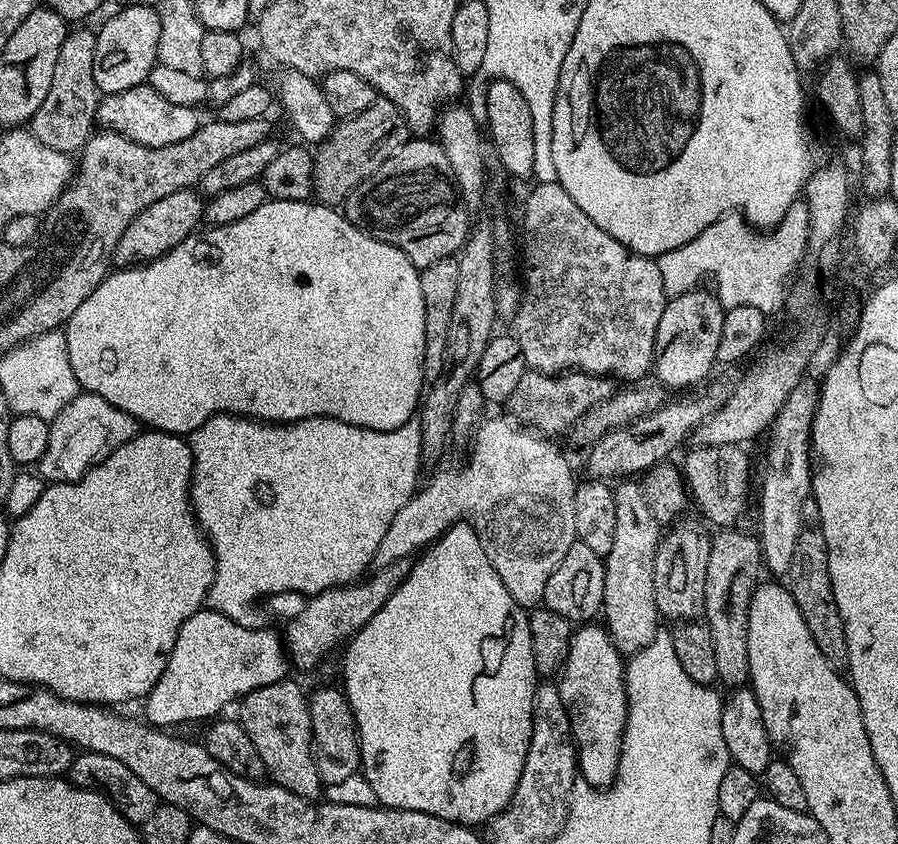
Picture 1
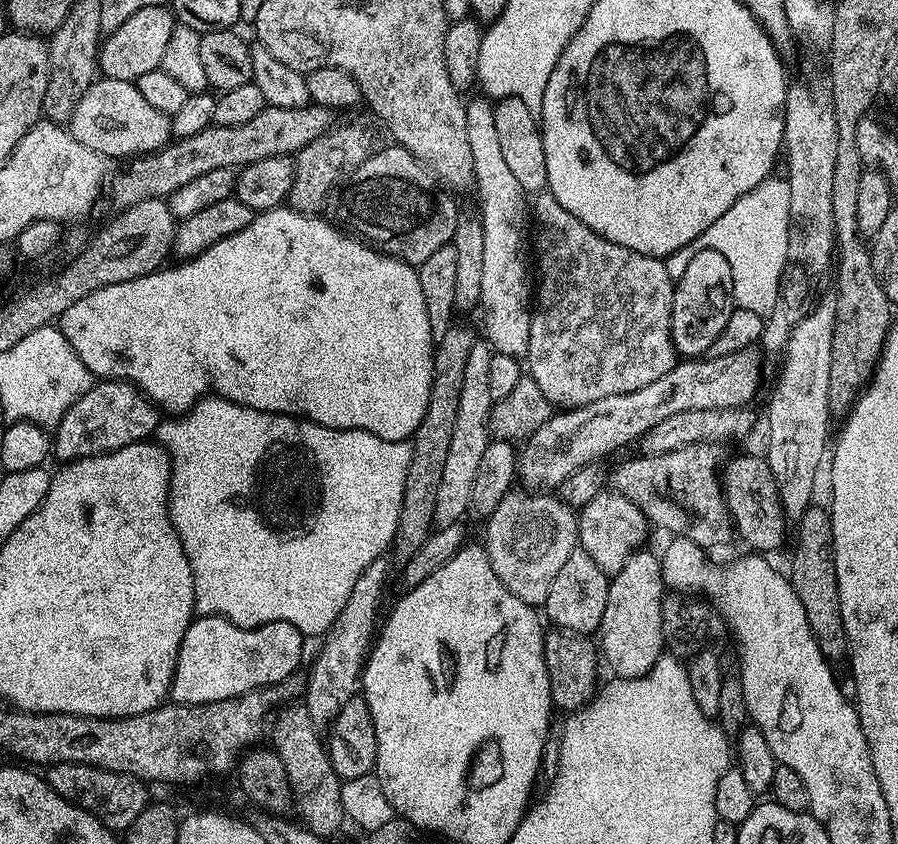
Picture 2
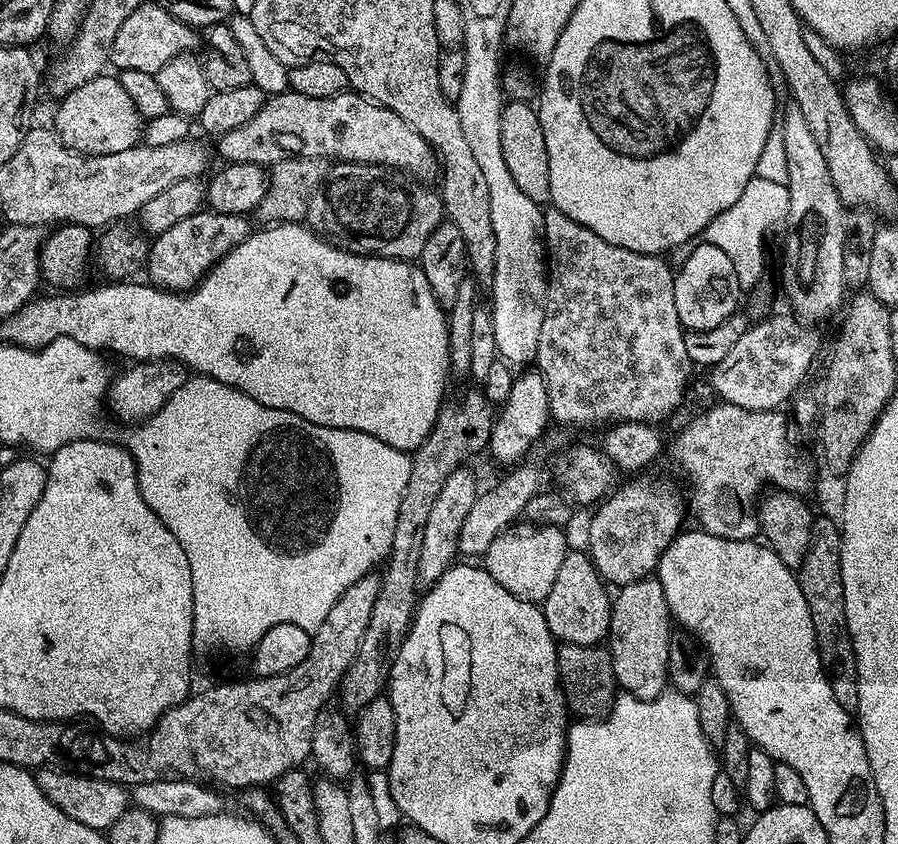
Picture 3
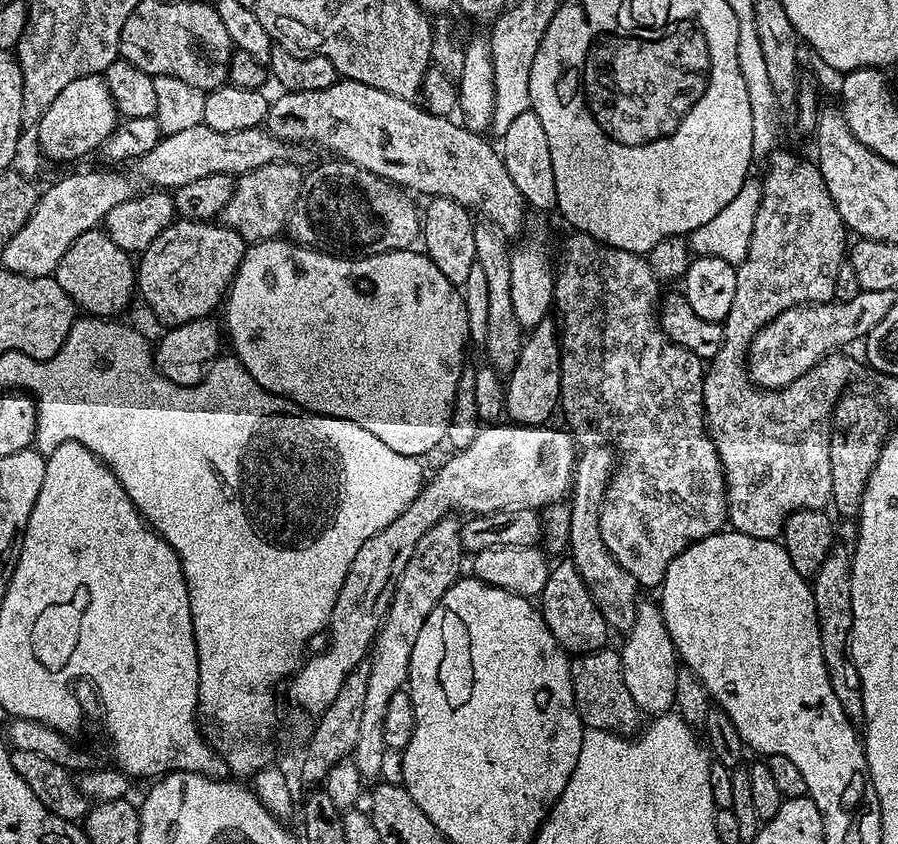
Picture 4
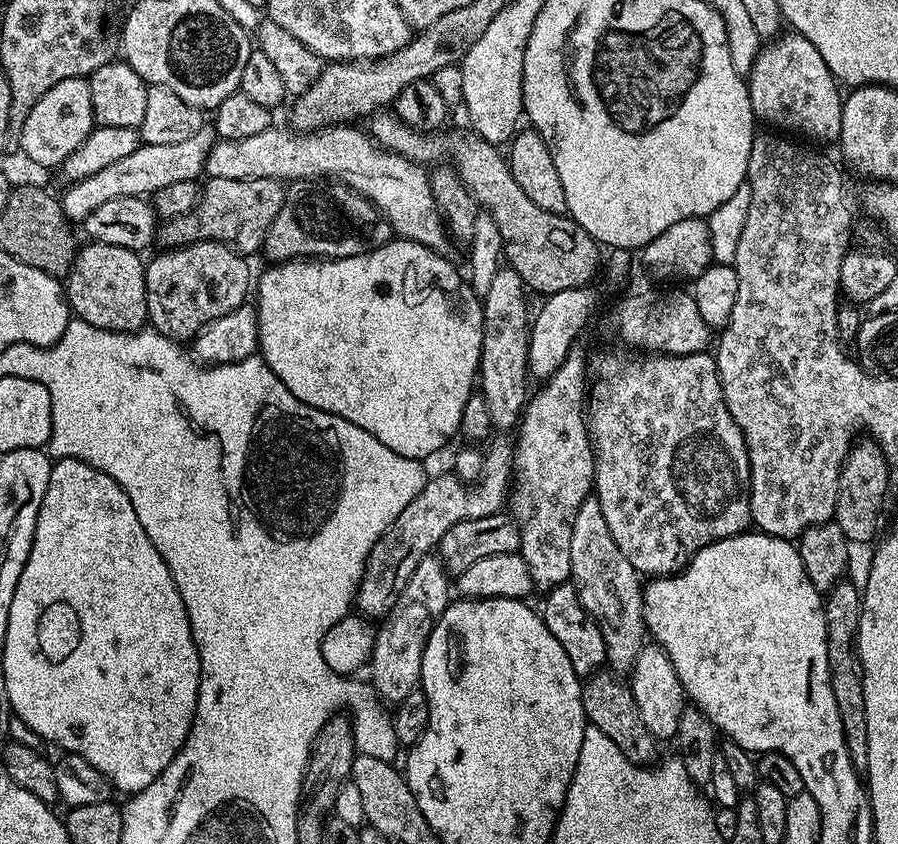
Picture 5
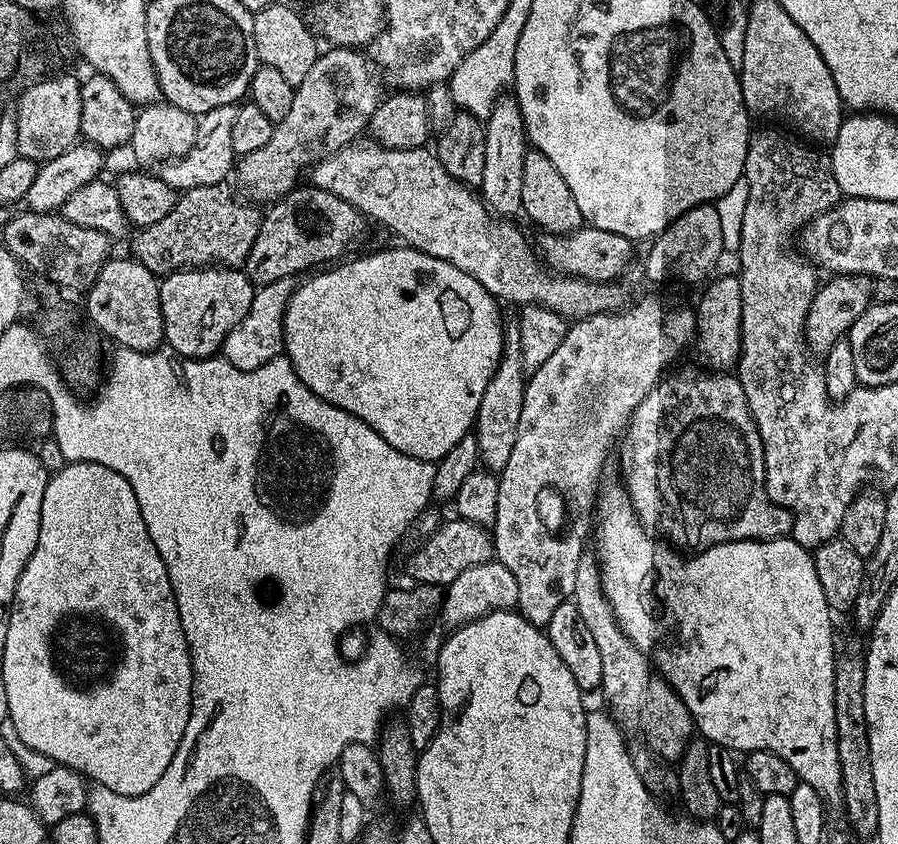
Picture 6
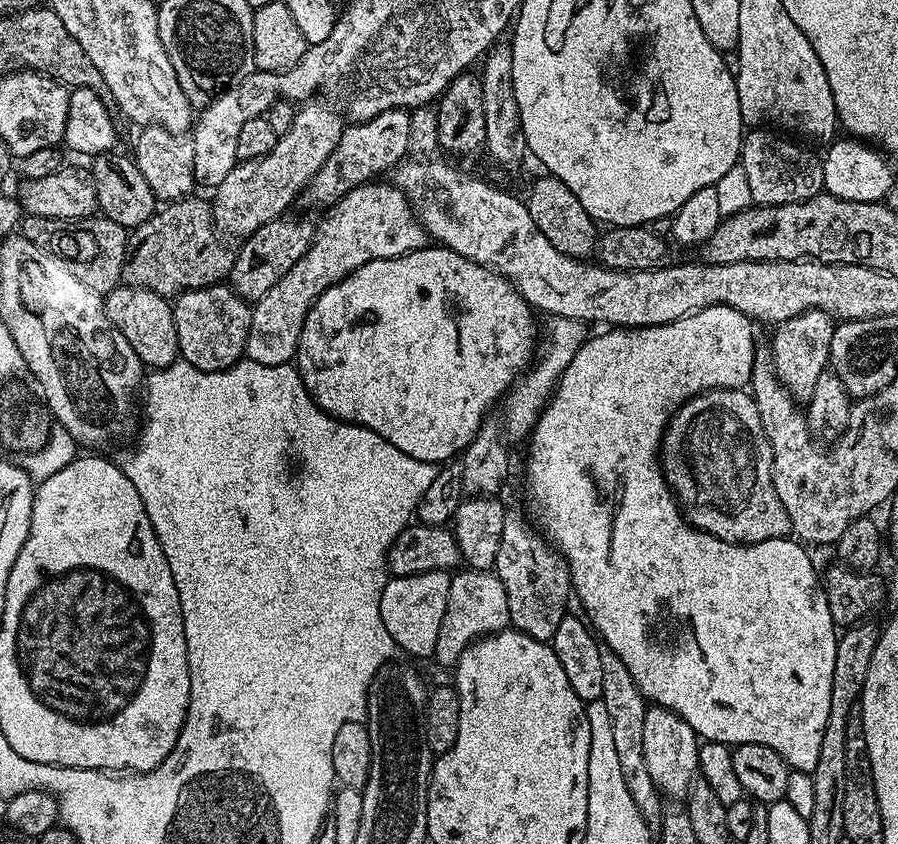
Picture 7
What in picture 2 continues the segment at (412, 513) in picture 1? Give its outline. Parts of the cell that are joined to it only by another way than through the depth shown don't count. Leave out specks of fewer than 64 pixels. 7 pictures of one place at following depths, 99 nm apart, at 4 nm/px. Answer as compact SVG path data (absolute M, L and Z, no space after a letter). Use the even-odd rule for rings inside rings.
M513 490L498 502L498 506L487 517L488 529L484 532L482 547L488 552L490 566L494 574L514 594L514 598L522 598L522 602L533 606L542 606L550 594L550 585L558 570L566 563L566 558L578 547L578 516L577 513L556 494L545 494L540 490ZM381 558L370 562L370 566L366 566L362 574L358 574L346 606L342 606L336 623L330 629L330 635L327 637L329 640L321 646L320 653L312 664L312 670L306 675L302 704L317 726L331 725L342 706L346 706L346 702L350 702L350 698L354 698L361 691L364 662L374 643L378 621L381 619L380 603L384 600L384 579L388 576L386 561L387 559Z

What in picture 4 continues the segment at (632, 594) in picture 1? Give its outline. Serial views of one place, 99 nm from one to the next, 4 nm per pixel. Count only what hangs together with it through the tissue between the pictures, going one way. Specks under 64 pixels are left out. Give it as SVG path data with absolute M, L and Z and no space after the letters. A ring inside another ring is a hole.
M637 603L634 626L623 640L624 648L619 649L622 678L626 678L626 690L630 690L630 698L634 698L641 713L671 713L676 702L676 683L681 665L678 663L674 642L666 630L659 603Z

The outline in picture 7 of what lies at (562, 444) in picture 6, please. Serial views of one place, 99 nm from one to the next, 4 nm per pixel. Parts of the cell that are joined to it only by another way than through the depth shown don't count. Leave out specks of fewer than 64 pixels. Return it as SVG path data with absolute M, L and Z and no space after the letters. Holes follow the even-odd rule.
M512 507L505 511L494 571L502 586L506 586L506 602L510 606L509 625L530 638L548 642L551 641L554 630L558 630L558 622L562 622L569 611L568 596L570 600L574 592L572 575L568 572L568 561L521 512Z

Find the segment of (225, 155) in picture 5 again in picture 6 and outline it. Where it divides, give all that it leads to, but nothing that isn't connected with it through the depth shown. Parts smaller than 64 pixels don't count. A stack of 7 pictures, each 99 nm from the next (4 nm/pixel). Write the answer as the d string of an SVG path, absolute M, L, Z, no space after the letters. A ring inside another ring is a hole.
M357 138L332 156L311 165L310 172L311 187L338 194L338 198L350 202L350 206L357 208L360 215L369 221L377 220L382 227L393 228L404 239L401 241L407 247L417 248L419 252L425 252L434 258L442 258L458 266L458 270L478 278L478 282L482 282L482 286L486 286L488 293L496 297L497 301L509 300L513 306L541 304L569 322L585 320L587 316L599 312L615 312L625 307L626 300L619 283L583 280L542 266L537 249L533 245L531 248L523 230L512 224L516 222L493 215L483 199L469 185L451 176L436 157L435 151L427 147L394 150L384 148L371 138Z

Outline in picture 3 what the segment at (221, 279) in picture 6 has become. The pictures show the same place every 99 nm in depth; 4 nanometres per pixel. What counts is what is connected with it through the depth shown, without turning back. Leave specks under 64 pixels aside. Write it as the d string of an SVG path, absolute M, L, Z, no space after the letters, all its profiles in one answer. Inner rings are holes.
M201 210L182 218L175 226L170 226L151 241L146 265L147 279L165 292L191 292L223 256L230 254L250 235L248 216L222 214L211 210Z

